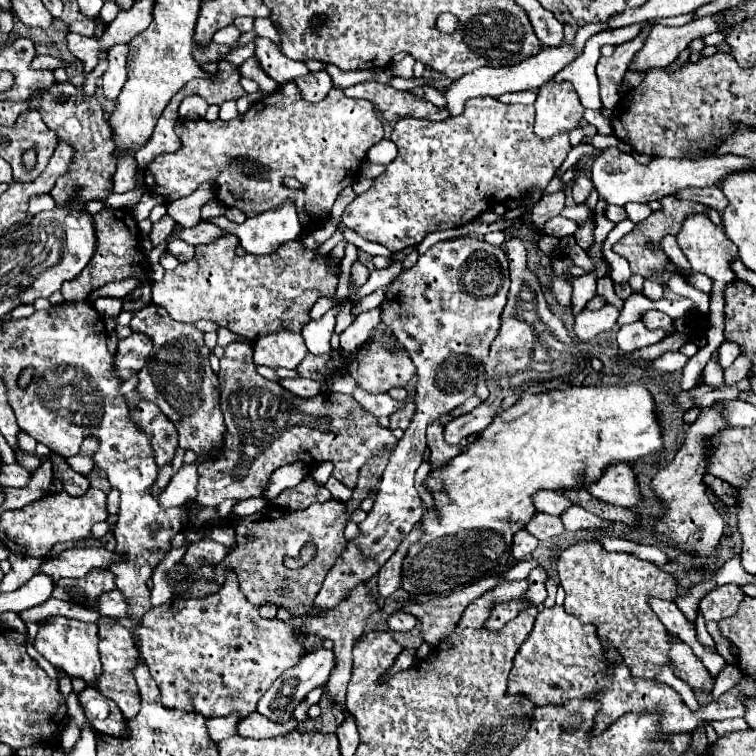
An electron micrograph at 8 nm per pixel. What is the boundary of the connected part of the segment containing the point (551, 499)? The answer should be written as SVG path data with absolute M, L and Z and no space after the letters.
M540 490L538 494L534 494L536 498L536 508L540 512L546 512L546 514L552 514L552 516L560 516L564 514L564 510L568 510L572 506L572 502L560 494L560 492L548 492L548 490Z

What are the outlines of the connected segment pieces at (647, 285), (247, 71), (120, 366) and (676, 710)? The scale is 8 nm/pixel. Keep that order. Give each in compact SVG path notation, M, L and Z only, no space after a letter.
M644 280L644 294L650 298L650 300L660 300L662 298L662 286L658 286L658 282L652 282L652 280Z
M256 56L248 58L248 60L240 66L240 72L242 72L242 76L252 78L252 80L258 84L258 88L260 88L262 94L268 94L268 74L260 68L260 62L256 60Z
M130 334L130 338L120 340L116 348L116 376L126 382L144 368L148 354L152 350L152 342L144 334Z
M564 606L544 608L538 612L532 632L528 634L528 638L524 640L524 644L520 646L520 650L514 656L514 668L508 678L508 694L524 694L538 706L558 704L568 698L596 698L596 700L600 700L600 710L596 714L596 724L592 730L594 736L602 734L624 712L658 712L662 718L660 720L660 738L662 740L668 736L674 736L674 734L692 732L698 726L702 716L698 712L694 714L692 710L688 710L688 706L682 702L678 692L674 692L666 684L660 684L658 680L634 678L622 662L616 662L616 658L620 658L620 654L614 648L610 652L604 652L604 648L598 640L596 628L592 624L584 624L576 616L566 614Z

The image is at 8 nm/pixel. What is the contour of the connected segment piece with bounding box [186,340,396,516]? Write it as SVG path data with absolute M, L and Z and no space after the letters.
M236 340L226 346L226 354L220 358L220 408L228 428L224 440L224 454L216 462L204 462L198 466L198 496L192 504L186 504L188 516L192 516L204 506L218 506L228 498L246 500L252 496L260 496L268 484L268 466L284 466L286 462L292 462L296 458L302 460L302 454L305 453L318 463L324 460L334 462L334 476L344 478L344 486L354 488L358 480L358 470L366 464L366 458L384 448L396 446L396 438L390 434L390 430L382 428L374 414L368 414L352 396L340 392L324 392L308 400L292 396L280 384L262 378L256 372L252 360L248 356L242 356L244 350L252 350L252 344L246 340Z

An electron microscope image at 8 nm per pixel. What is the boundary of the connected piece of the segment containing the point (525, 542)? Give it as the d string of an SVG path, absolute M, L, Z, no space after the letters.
M520 530L516 536L514 536L514 544L512 544L512 556L516 560L524 560L528 558L536 548L538 548L538 538L534 538L528 530Z

